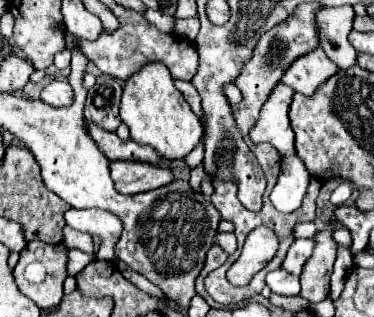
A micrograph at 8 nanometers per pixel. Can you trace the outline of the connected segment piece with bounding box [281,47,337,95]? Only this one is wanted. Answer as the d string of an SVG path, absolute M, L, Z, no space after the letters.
M315 47L313 51L297 57L283 73L281 81L285 81L291 89L303 95L309 95L309 93L315 93L317 85L329 79L331 73L337 73L337 65L329 61L329 57L321 47Z

